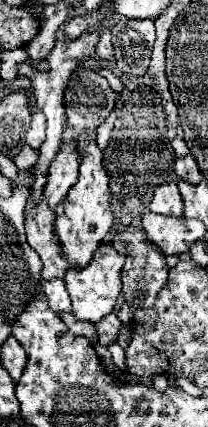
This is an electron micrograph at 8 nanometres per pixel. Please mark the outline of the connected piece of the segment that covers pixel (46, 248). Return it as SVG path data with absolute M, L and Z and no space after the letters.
M39 204L29 212L29 218L25 218L25 230L27 230L27 242L29 246L39 254L43 262L41 278L63 280L67 270L67 258L61 250L61 244L57 242L55 234L55 214L45 208L45 204Z

